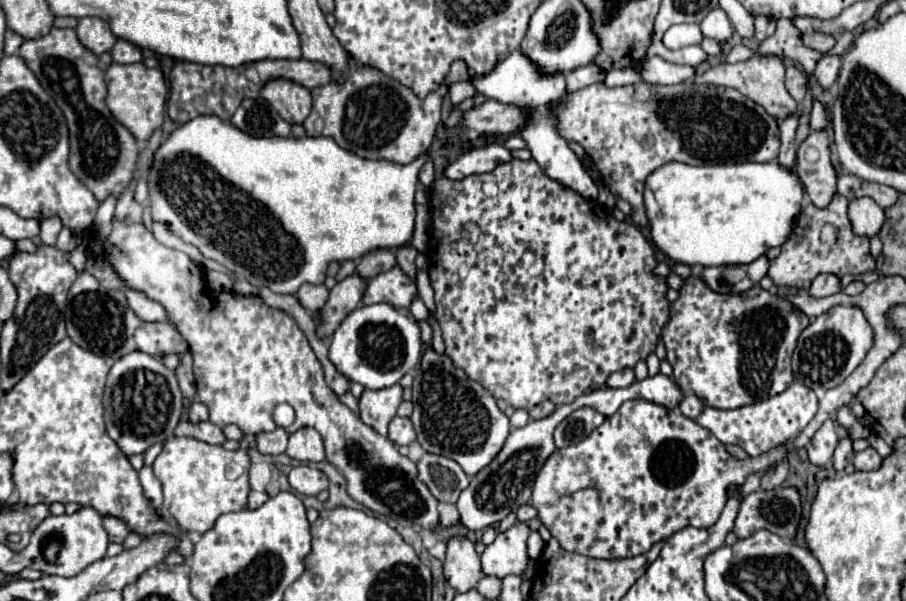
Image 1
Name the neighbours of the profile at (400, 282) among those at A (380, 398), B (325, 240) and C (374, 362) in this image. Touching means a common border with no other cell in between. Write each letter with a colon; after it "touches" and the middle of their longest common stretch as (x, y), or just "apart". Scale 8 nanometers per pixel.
A: apart
B: apart
C: touches (385, 302)

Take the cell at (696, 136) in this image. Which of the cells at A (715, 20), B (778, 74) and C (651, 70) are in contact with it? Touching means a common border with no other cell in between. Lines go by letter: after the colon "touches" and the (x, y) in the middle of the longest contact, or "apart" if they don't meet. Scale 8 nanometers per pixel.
A: apart
B: touches (742, 94)
C: touches (666, 84)

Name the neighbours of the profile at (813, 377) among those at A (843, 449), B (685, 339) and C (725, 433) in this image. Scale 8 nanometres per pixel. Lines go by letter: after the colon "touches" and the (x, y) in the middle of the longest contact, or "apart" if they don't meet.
A: apart
B: touches (794, 349)
C: touches (806, 386)

